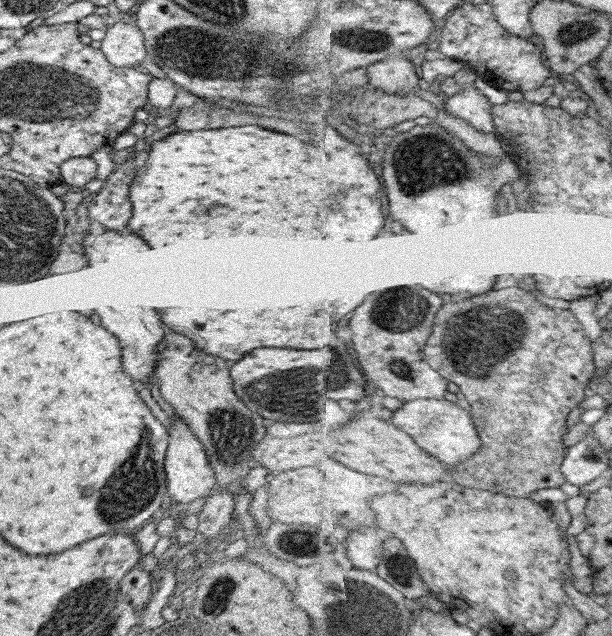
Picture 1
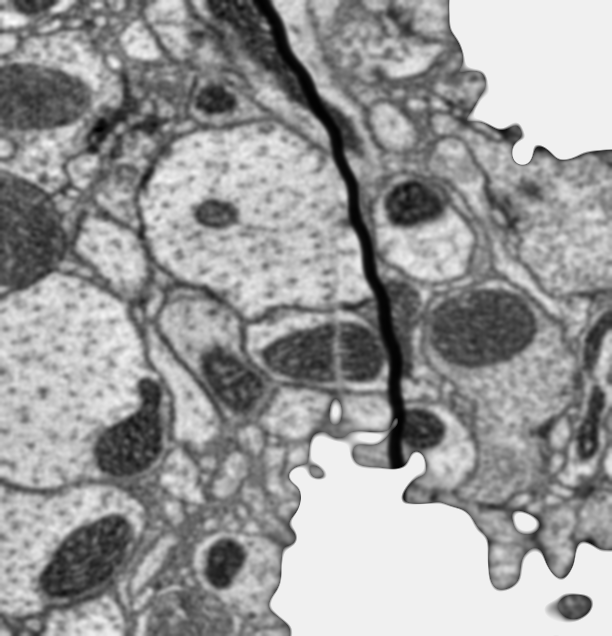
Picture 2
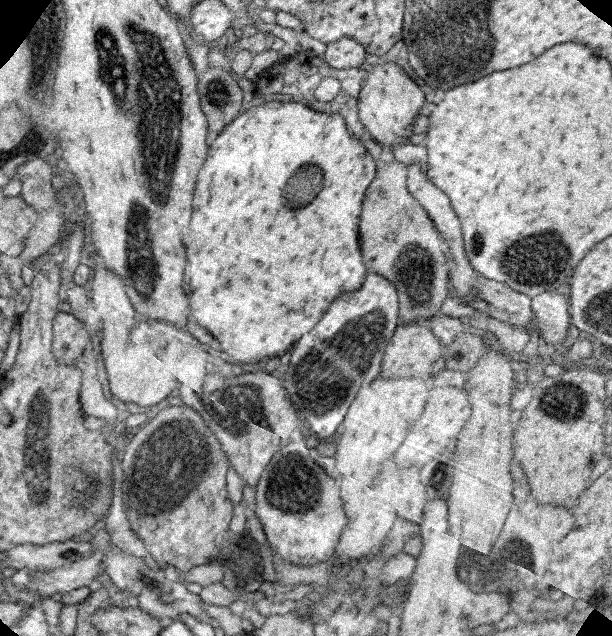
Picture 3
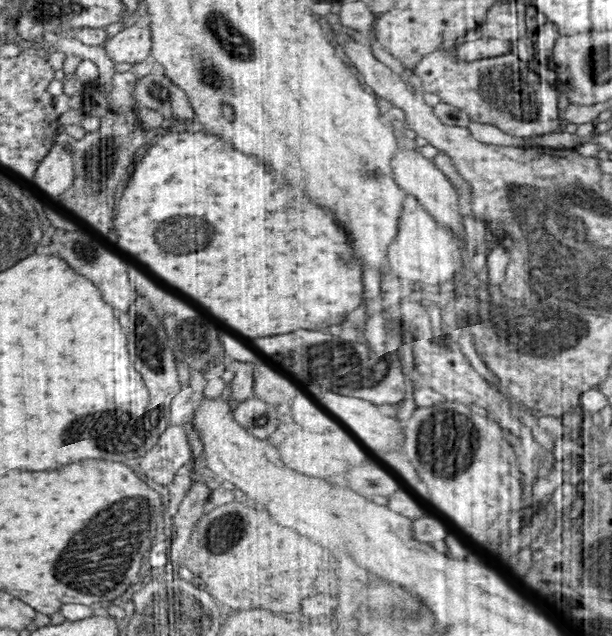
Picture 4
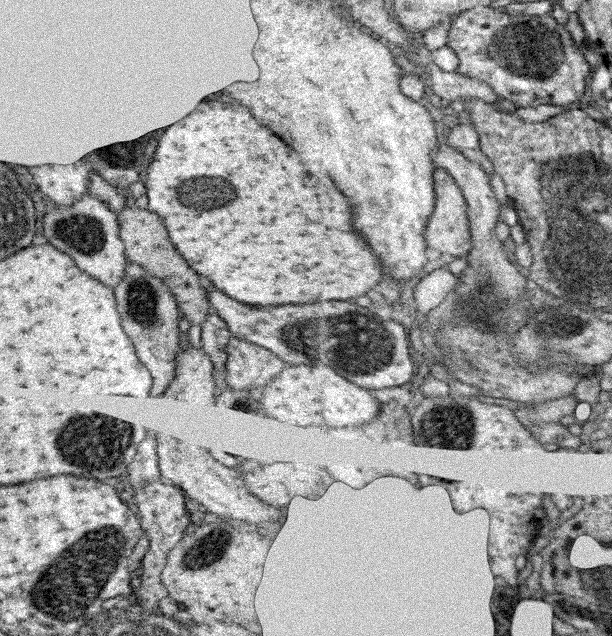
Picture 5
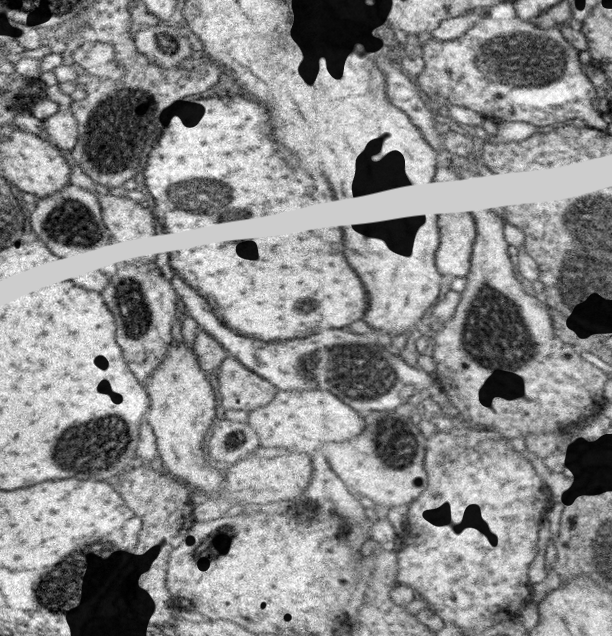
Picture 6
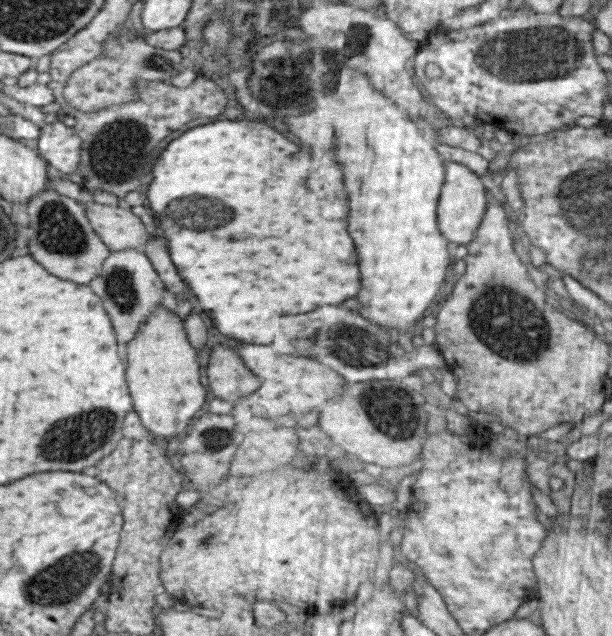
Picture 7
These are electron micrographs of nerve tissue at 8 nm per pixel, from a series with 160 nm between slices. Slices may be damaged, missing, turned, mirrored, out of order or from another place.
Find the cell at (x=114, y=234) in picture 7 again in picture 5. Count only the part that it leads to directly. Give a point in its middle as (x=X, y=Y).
(x=143, y=235)

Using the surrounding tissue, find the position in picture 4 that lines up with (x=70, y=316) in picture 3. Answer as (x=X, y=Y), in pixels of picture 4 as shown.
(x=434, y=164)

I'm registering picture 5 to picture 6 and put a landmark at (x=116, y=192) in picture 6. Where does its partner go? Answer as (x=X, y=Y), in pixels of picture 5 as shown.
(x=120, y=183)

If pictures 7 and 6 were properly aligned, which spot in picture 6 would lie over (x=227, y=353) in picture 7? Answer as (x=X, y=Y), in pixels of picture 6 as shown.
(x=232, y=351)

